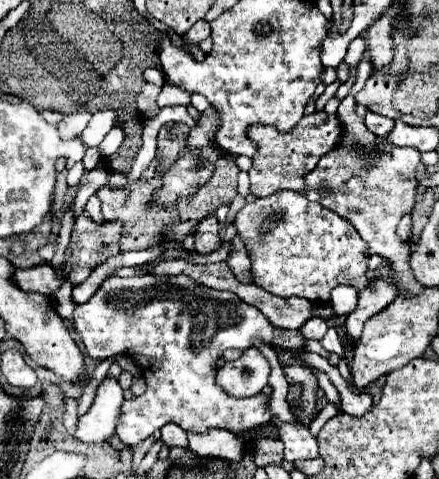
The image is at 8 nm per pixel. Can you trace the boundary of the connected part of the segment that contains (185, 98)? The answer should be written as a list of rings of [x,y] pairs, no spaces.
[[[164,85],[162,93],[158,95],[158,107],[168,107],[168,105],[188,105],[190,103],[190,95],[182,93],[182,89],[178,87],[170,87]]]

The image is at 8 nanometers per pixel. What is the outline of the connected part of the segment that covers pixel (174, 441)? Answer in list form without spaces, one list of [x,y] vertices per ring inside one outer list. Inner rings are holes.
[[[164,425],[162,429],[162,441],[168,447],[186,447],[186,433],[182,433],[182,429],[178,425]]]

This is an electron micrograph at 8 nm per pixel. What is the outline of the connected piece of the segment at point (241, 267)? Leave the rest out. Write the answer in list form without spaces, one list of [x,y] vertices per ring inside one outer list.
[[[240,237],[232,239],[232,251],[230,251],[230,257],[226,259],[228,267],[232,269],[232,273],[236,275],[238,281],[242,283],[250,283],[252,277],[250,277],[250,257],[244,249],[244,241],[240,241]]]

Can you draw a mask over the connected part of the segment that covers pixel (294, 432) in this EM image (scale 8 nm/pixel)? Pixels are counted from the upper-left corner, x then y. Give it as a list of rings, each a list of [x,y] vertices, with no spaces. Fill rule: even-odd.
[[[280,425],[278,437],[284,443],[284,457],[286,461],[302,461],[302,459],[316,459],[318,457],[318,445],[316,437],[310,435],[308,427],[292,427],[292,425]]]

